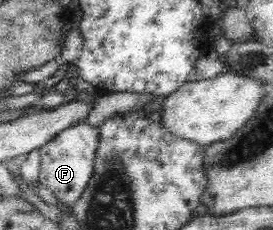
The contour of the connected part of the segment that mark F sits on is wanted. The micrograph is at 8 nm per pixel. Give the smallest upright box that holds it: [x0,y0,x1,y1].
[39,119,98,207]

